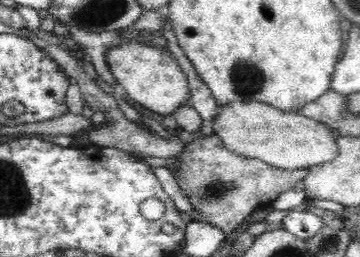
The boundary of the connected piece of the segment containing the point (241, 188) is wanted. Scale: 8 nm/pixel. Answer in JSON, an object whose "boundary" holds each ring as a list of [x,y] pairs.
{"boundary":[[[218,135],[190,142],[175,157],[178,158],[174,174],[176,182],[198,210],[198,222],[211,224],[224,234],[236,230],[254,210],[258,210],[258,204],[270,204],[278,194],[304,181],[309,170],[308,167],[283,169],[257,158],[245,157],[226,147]]]}

